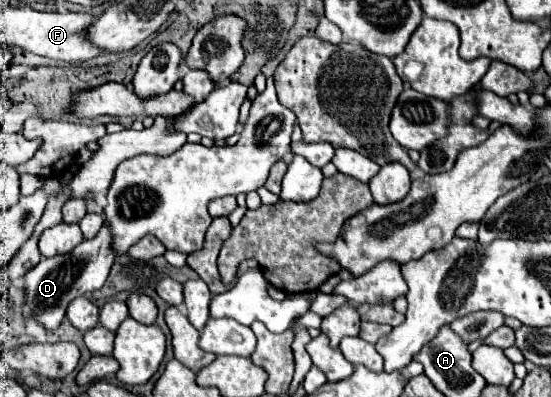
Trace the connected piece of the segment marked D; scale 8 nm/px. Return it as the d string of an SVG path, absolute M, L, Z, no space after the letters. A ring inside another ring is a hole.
M103 226L99 234L93 240L81 242L71 254L63 254L57 258L43 258L37 268L33 268L25 280L27 280L27 306L35 320L39 320L47 330L55 330L73 298L79 298L87 292L99 290L113 266L113 254L109 254L109 228Z

